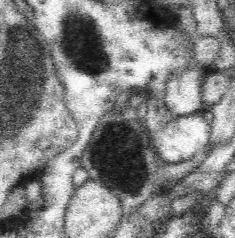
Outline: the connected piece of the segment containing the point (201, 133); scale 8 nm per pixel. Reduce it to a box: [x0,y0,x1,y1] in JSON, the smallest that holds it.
[145,97,211,163]

